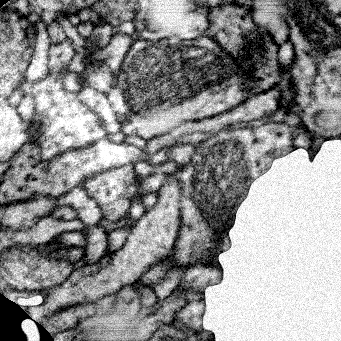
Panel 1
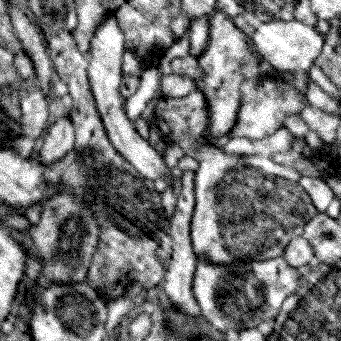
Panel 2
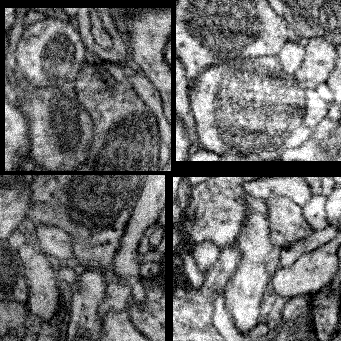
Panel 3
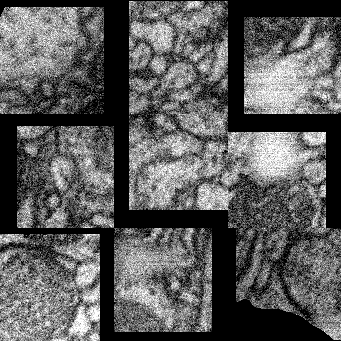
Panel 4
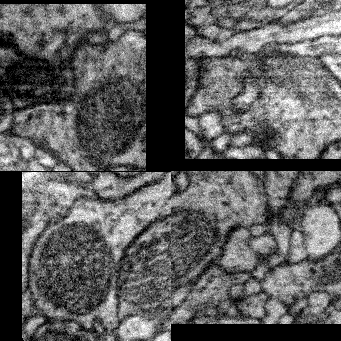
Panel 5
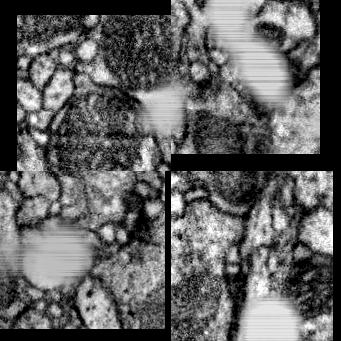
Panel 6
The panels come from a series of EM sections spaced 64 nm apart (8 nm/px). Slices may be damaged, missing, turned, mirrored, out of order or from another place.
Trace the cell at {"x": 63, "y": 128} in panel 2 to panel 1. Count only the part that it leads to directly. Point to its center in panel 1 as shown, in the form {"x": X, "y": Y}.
{"x": 206, "y": 279}

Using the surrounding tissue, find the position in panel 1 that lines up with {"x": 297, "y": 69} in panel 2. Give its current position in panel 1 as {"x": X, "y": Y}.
{"x": 20, "y": 110}

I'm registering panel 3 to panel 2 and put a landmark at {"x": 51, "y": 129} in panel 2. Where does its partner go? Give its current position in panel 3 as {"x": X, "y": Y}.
{"x": 49, "y": 246}

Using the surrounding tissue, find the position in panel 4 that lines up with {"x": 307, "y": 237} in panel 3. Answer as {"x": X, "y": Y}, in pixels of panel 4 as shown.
{"x": 142, "y": 77}

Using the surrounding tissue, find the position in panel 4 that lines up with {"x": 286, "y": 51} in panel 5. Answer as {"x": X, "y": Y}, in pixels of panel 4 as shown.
{"x": 274, "y": 246}

